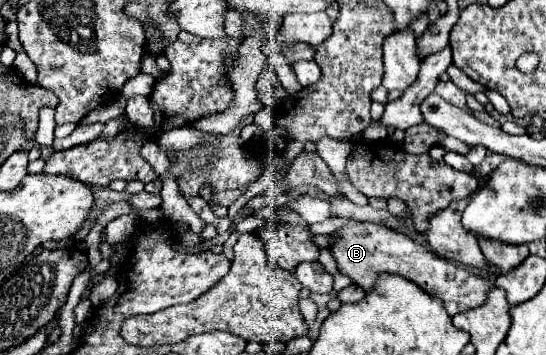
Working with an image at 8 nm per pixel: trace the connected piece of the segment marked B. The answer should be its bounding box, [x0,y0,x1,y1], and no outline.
[328,220,494,316]

